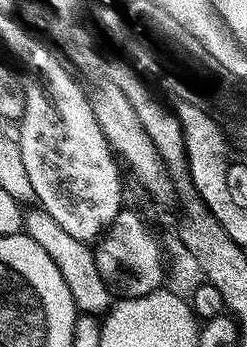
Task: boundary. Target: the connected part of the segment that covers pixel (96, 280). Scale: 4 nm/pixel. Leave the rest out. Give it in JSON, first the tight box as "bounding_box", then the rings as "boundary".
{"bounding_box":[23,209,114,315],"boundary":[[[32,209],[24,215],[23,233],[34,239],[50,255],[50,260],[54,260],[58,272],[62,272],[62,280],[66,280],[66,288],[70,288],[70,296],[74,300],[77,311],[81,315],[103,315],[111,307],[114,294],[108,282],[102,280],[102,274],[98,272],[93,247],[82,240],[74,240],[74,236],[70,236],[70,232],[65,232],[54,220],[54,216],[50,216],[45,210]]]}

